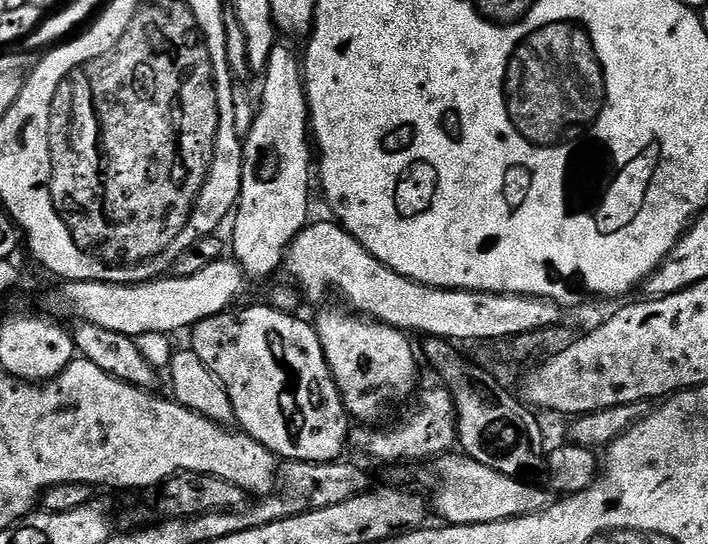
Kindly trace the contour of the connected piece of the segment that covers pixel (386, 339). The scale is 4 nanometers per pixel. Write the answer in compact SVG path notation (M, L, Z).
M332 308L314 320L314 327L328 369L336 380L336 389L344 399L349 417L380 420L391 410L392 404L413 399L417 391L418 352L417 349L416 352L412 349L412 344L408 341L411 339L401 329L391 328L389 324L381 324L371 318L361 318L351 311L348 312L339 312L338 309Z

